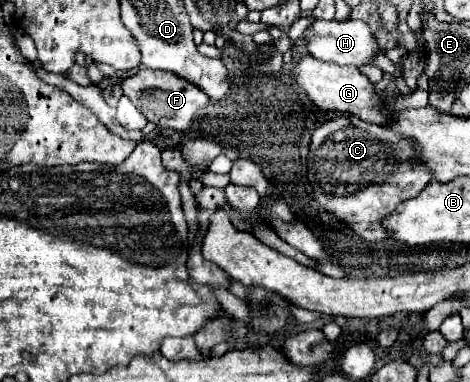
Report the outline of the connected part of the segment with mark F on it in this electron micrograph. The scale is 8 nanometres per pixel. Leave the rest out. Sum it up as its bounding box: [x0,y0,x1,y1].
[122,70,210,134]

